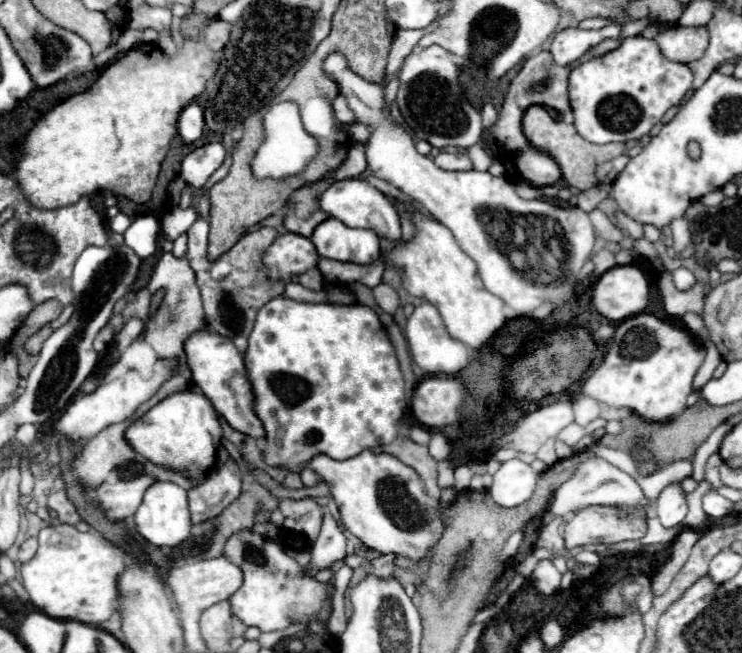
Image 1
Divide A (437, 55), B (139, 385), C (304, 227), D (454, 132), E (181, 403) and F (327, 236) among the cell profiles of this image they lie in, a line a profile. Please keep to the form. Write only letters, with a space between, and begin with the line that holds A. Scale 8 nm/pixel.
A D
B
C
E
F

